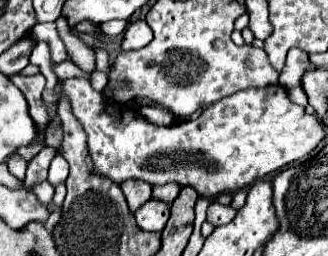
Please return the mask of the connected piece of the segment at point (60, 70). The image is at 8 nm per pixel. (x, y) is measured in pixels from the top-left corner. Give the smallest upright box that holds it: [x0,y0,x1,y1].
[52,62,90,80]

